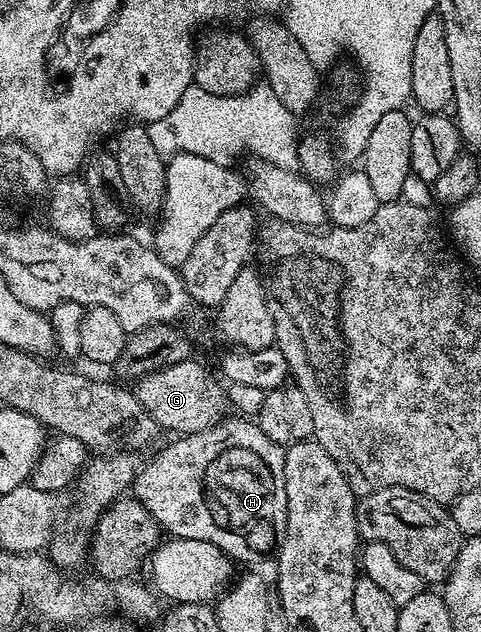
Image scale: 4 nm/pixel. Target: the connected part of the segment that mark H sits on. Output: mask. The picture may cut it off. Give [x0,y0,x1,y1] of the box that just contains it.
[130,419,286,562]

